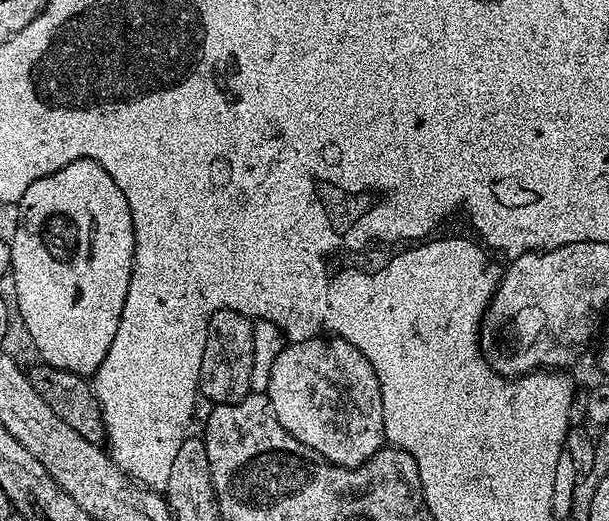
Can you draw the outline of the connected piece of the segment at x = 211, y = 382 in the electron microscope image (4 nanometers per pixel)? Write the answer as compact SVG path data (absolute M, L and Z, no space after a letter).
M218 310L212 315L201 359L199 389L202 397L213 404L216 398L241 400L252 393L250 373L253 372L253 332L248 317L237 311Z

